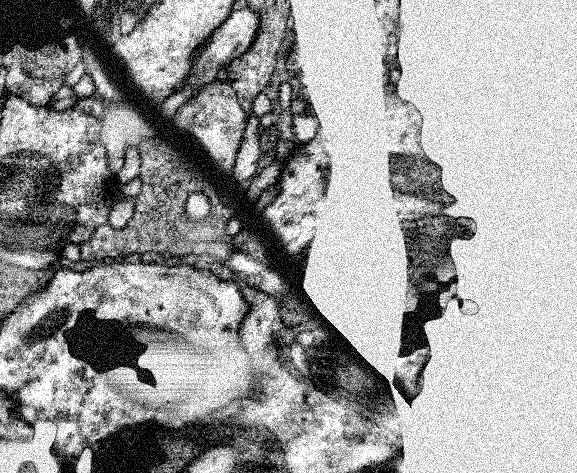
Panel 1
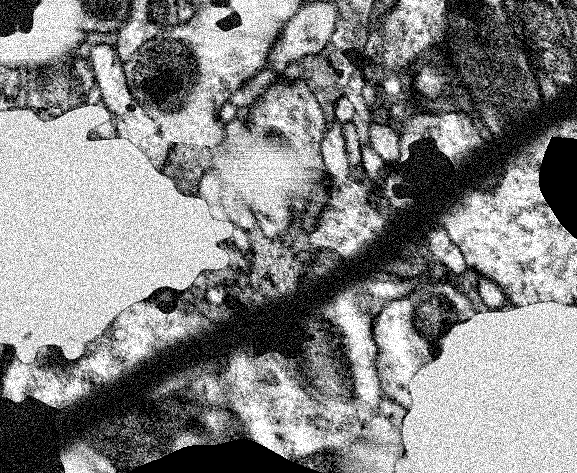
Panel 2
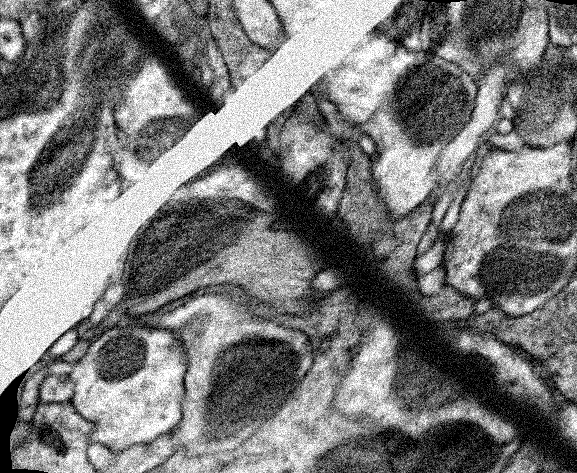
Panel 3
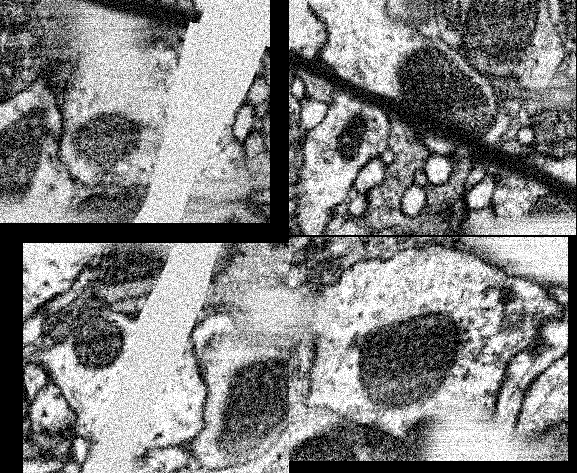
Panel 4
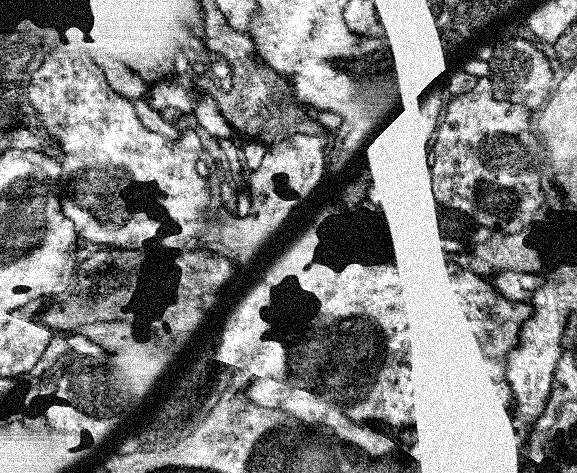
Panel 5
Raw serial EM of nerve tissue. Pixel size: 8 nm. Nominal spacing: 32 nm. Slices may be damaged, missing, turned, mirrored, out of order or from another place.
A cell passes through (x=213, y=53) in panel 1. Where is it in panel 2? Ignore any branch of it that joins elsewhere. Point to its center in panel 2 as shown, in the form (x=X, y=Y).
(x=309, y=31)

